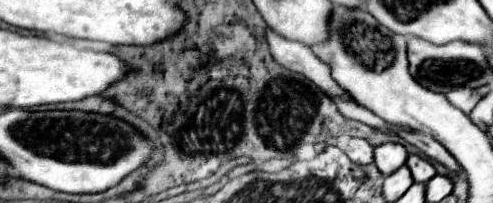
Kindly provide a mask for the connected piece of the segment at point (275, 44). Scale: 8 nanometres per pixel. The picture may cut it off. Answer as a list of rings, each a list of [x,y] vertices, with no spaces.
[[[267,30],[267,42],[269,42],[269,50],[271,50],[273,58],[281,66],[303,74],[305,78],[315,82],[331,98],[351,100],[351,96],[333,80],[331,68],[323,60],[317,60],[317,56],[305,44],[285,40],[271,30]]]

